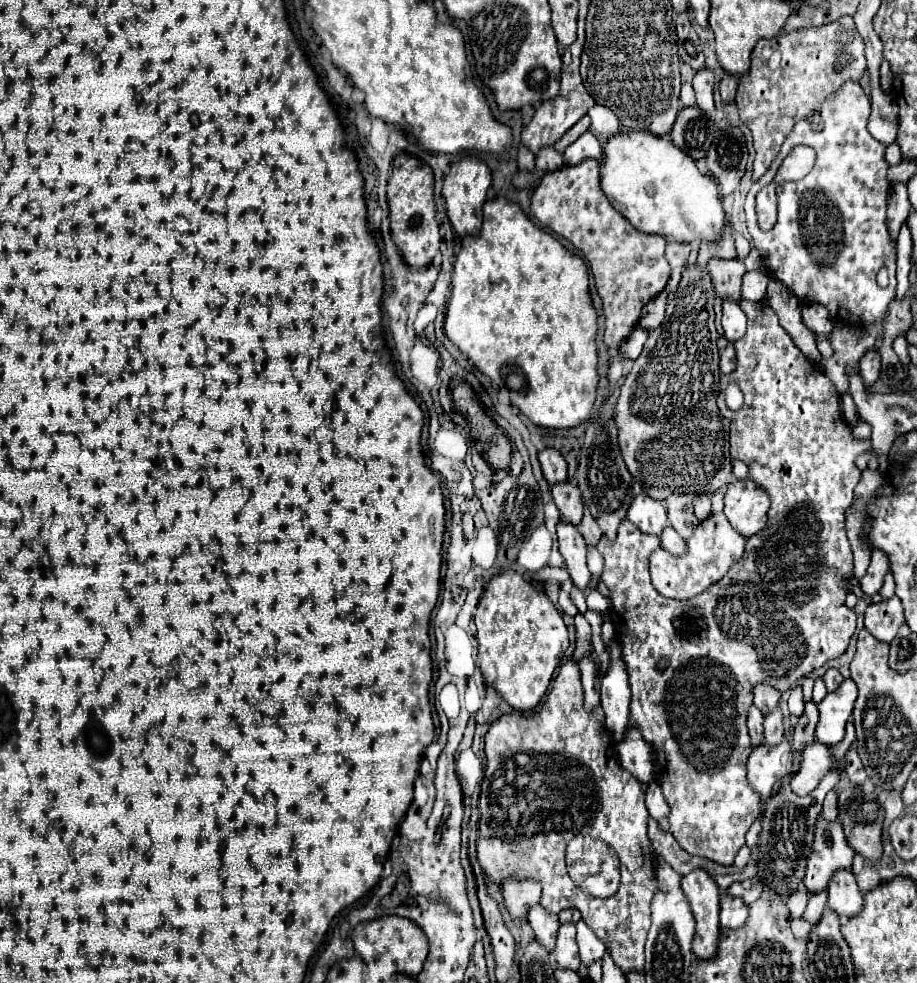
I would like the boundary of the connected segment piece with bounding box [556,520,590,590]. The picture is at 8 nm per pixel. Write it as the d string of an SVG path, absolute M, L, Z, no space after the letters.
M564 520L558 522L556 532L558 532L558 542L560 542L560 554L566 562L572 582L578 588L586 590L586 584L590 582L590 570L586 566L586 542L582 534L578 532L574 524L568 524Z

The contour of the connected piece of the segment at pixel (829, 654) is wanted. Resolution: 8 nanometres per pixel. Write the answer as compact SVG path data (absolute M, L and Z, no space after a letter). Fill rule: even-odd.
M742 300L740 302L742 310L748 316L748 332L744 334L744 338L734 342L736 348L736 370L728 376L722 376L720 380L720 390L724 390L728 386L728 382L736 382L742 392L744 392L744 406L740 410L730 410L726 404L718 404L720 412L724 418L730 420L730 454L732 458L738 458L742 462L746 462L748 466L748 474L754 482L758 482L770 496L772 506L768 510L768 524L752 538L748 538L746 542L746 554L750 554L750 562L746 562L746 566L732 568L728 570L728 574L716 582L714 586L710 586L708 590L704 590L702 594L690 598L690 600L670 600L660 596L652 582L650 582L650 572L648 572L648 556L660 546L660 538L656 536L648 536L638 532L638 528L630 522L624 520L620 524L618 536L616 540L608 540L602 538L598 542L598 550L604 556L604 572L600 576L600 580L608 586L610 590L610 600L613 604L613 619L615 624L618 625L618 640L622 636L622 646L624 646L624 662L628 668L628 676L630 676L630 688L632 688L632 702L630 702L630 720L640 728L644 740L654 748L656 754L656 766L658 766L658 774L656 774L656 782L662 788L664 798L668 800L670 806L670 834L676 838L676 842L680 844L680 848L684 852L688 852L690 856L702 856L708 858L712 862L718 862L722 866L732 866L734 858L738 854L738 850L746 844L746 832L748 828L754 824L754 820L758 818L758 804L760 804L760 796L756 796L756 792L752 792L752 786L748 784L746 778L746 758L750 754L750 736L748 736L748 728L746 728L746 710L752 706L752 686L754 684L770 684L774 688L778 688L780 692L786 692L790 688L794 688L798 684L800 678L808 676L810 672L818 670L820 666L824 666L828 660L834 660L838 656L842 656L848 650L850 638L856 630L856 614L844 606L846 594L854 592L858 598L864 596L864 592L860 590L860 582L854 576L854 564L852 564L852 550L846 538L846 530L844 530L844 514L852 504L852 490L860 480L860 470L856 468L856 456L862 452L870 450L870 440L856 440L852 436L852 428L848 428L842 412L840 412L840 394L836 390L836 386L828 380L828 376L824 376L824 372L814 366L814 362L810 362L792 342L792 338L788 336L788 332L776 322L776 314L774 310L766 304L766 302L748 302ZM660 658L668 658L670 666L664 674L660 674L656 670L656 664ZM692 708L698 710L696 718L704 718L696 724L696 718L692 716Z

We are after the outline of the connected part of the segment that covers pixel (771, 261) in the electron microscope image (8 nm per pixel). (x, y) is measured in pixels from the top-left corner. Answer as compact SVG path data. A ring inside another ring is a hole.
M844 82L844 88L836 90L828 100L822 104L820 124L814 128L808 120L800 120L788 138L782 144L778 158L774 160L772 168L750 186L746 196L746 224L748 232L754 238L754 244L760 252L762 262L772 278L780 280L796 298L812 300L828 308L830 318L838 324L866 324L874 320L886 318L888 304L896 298L896 248L890 242L890 234L886 230L886 202L890 196L890 184L886 180L888 164L884 160L886 146L874 140L866 128L870 116L870 98L864 94L858 82ZM806 144L816 150L814 168L798 182L784 182L776 186L778 196L778 220L770 230L760 230L758 216L756 216L756 194L774 182L774 176L782 164L782 160L790 154L790 148ZM880 268L888 268L888 286L880 288L876 284L876 274Z

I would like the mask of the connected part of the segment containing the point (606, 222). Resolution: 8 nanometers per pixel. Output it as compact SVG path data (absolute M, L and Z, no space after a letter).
M598 160L546 172L534 186L532 214L552 232L566 238L586 258L606 316L604 342L608 348L618 348L634 330L642 308L660 294L668 282L670 266L664 256L666 240L632 228L632 224L612 208L600 188Z

